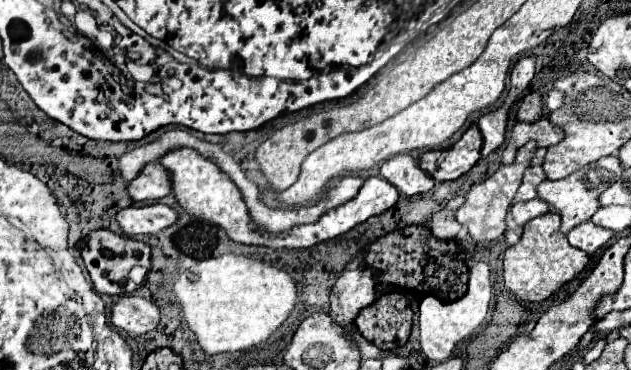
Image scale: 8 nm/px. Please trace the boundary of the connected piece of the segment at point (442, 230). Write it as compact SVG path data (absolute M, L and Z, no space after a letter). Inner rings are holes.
M454 200L454 202L450 202L446 208L442 208L440 212L434 214L430 228L432 228L432 234L434 234L436 238L440 238L440 240L456 238L456 234L458 234L460 228L462 228L462 226L456 222L456 218L454 218L456 208L458 208L458 202Z

